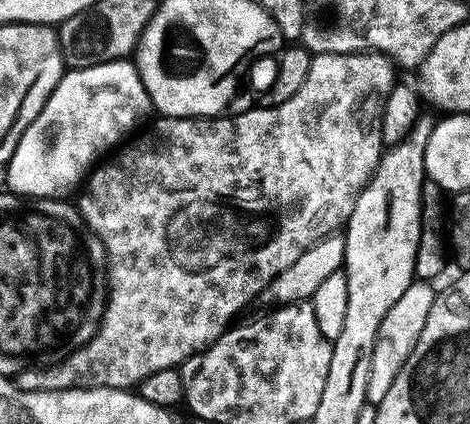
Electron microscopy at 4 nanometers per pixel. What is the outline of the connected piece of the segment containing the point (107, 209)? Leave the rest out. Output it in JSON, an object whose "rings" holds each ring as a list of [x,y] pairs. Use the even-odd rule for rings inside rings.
{"rings":[[[377,52],[316,54],[311,57],[308,76],[304,80],[300,92],[296,92],[296,96],[292,96],[292,100],[284,100],[284,104],[279,106],[259,105],[258,110],[246,110],[243,114],[236,115],[235,118],[226,118],[230,116],[215,116],[213,118],[158,116],[155,117],[156,120],[151,124],[150,130],[144,131],[139,138],[131,137],[121,149],[111,153],[101,164],[95,165],[84,186],[86,198],[76,202],[76,209],[79,214],[84,216],[85,225],[89,229],[90,226],[94,229],[94,234],[98,237],[97,241],[106,250],[108,263],[106,308],[102,311],[102,317],[89,340],[81,343],[77,348],[71,349],[70,355],[63,362],[58,362],[55,366],[48,367],[47,370],[34,370],[35,368],[21,370],[16,376],[18,389],[72,390],[91,386],[111,386],[113,390],[134,388],[142,383],[146,377],[150,377],[156,372],[181,367],[187,358],[192,358],[195,354],[202,353],[207,346],[211,346],[221,334],[226,333],[231,323],[237,319],[234,317],[253,298],[257,299],[261,295],[262,289],[273,278],[280,276],[280,272],[284,272],[284,268],[296,264],[296,260],[300,260],[300,256],[305,250],[312,248],[330,234],[339,233],[349,222],[352,212],[356,208],[356,200],[360,196],[360,192],[370,183],[370,177],[376,172],[378,162],[384,153],[382,109],[386,107],[388,84],[396,84],[394,70],[396,71],[395,63],[387,55]],[[284,192],[288,192],[290,200],[298,200],[302,204],[302,214],[304,214],[302,218],[294,218],[294,220],[290,218],[284,222],[284,220],[264,212],[264,208],[272,206],[274,198],[278,198]],[[252,222],[272,222],[282,232],[282,236],[278,238],[280,242],[274,242],[272,246],[268,246],[268,250],[260,250],[260,252],[256,252],[256,256],[250,256],[250,224]]]}

